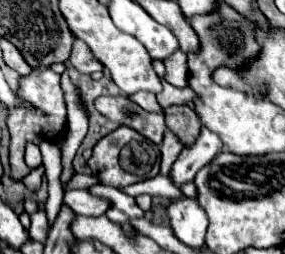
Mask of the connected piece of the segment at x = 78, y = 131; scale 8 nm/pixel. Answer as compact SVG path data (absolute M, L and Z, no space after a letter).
M67 72L61 76L61 86L65 90L67 122L69 122L69 130L67 130L67 138L65 138L65 148L61 148L61 183L63 188L65 188L66 182L72 178L74 173L72 166L73 156L75 156L77 148L81 146L81 140L85 138L89 124L87 124L87 114L79 106L79 92L71 84Z

